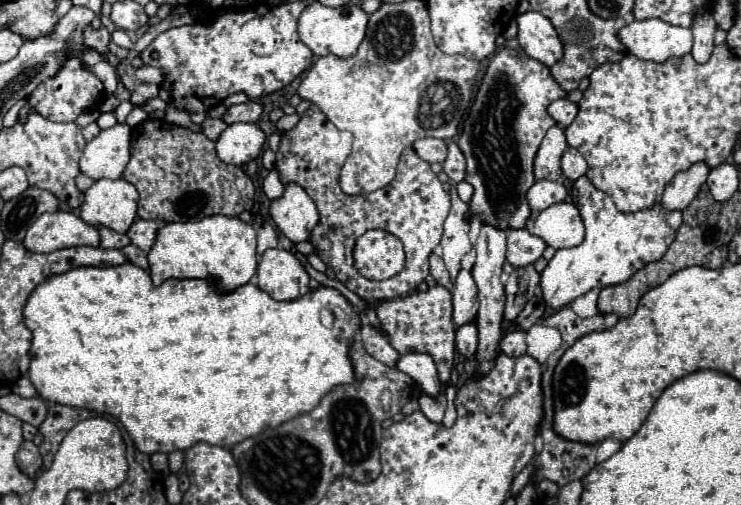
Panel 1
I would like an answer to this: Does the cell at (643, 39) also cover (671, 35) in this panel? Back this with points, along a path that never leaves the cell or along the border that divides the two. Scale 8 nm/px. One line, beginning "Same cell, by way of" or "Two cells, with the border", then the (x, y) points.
Same cell, by way of (642, 43), (669, 42)

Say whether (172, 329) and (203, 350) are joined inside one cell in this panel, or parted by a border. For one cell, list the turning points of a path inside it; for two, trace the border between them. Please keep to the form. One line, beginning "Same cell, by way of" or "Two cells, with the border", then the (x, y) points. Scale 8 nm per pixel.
Same cell, by way of (189, 339)

